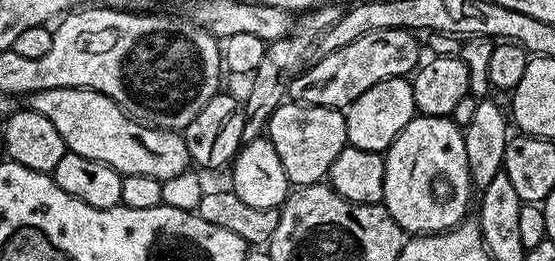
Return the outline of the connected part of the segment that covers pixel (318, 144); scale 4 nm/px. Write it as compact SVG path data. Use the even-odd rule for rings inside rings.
M299 103L279 105L270 115L266 136L274 151L278 151L278 159L282 159L282 171L286 171L286 179L292 187L324 181L334 159L338 159L348 144L346 119L341 110Z

